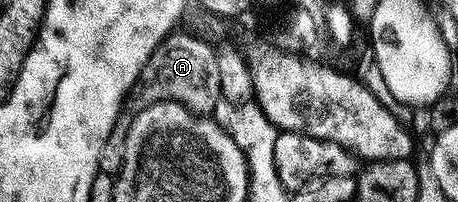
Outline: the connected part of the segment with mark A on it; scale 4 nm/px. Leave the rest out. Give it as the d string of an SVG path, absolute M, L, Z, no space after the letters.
M178 30L166 36L164 42L153 51L148 58L148 62L144 64L144 69L140 72L140 78L133 83L129 94L123 101L123 110L117 116L115 130L106 135L105 144L100 154L100 162L98 163L99 172L113 176L117 175L118 167L121 164L121 147L125 140L125 130L133 120L134 114L140 110L146 109L160 100L174 100L199 114L210 114L217 109L216 104L221 101L222 97L220 94L220 72L218 70L216 48L212 44L210 46L206 41L182 31Z

